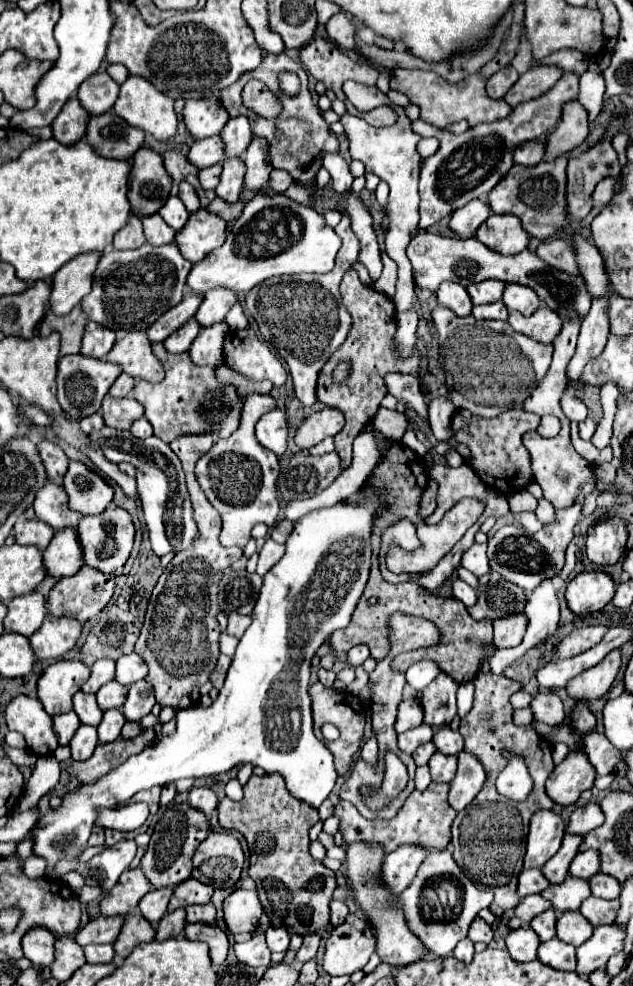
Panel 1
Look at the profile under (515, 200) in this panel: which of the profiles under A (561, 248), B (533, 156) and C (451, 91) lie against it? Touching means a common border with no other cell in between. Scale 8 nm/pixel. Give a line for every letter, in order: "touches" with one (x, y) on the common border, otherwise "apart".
A: touches (552, 237)
B: touches (529, 166)
C: apart

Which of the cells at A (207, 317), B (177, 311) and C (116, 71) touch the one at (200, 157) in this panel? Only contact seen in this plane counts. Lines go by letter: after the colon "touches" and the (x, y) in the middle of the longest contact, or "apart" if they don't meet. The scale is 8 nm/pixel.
A: apart
B: apart
C: apart

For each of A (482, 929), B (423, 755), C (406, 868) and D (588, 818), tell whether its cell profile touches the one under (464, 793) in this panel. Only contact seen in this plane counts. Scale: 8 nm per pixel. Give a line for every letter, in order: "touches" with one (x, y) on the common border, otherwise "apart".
A: apart
B: apart
C: apart
D: apart

